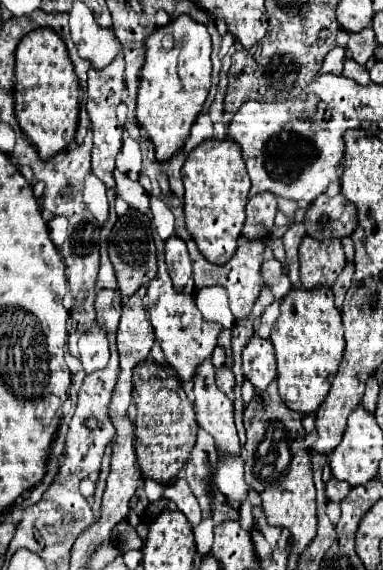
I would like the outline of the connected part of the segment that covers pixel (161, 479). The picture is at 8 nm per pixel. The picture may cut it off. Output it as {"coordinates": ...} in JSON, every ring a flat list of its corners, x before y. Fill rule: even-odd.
{"coordinates":[[147,359,143,365,137,365,133,373,133,403,137,405,135,455,139,471,143,479,153,479,161,485,167,485,177,479,195,447,199,427,193,405,189,403,181,381,171,377,165,367,151,359]]}

